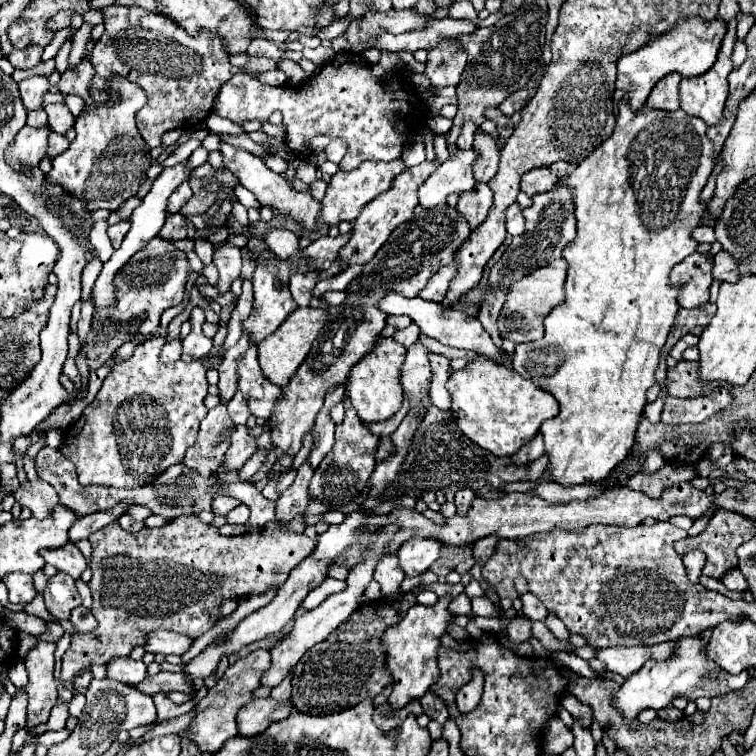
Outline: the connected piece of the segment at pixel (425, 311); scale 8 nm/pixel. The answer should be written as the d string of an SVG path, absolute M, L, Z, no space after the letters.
M389 292L381 300L379 308L383 308L383 312L387 312L387 314L405 314L405 316L409 316L421 328L423 334L439 340L441 344L447 344L447 346L453 346L453 348L463 348L463 350L473 350L477 354L489 356L489 360L495 360L495 362L503 358L503 352L497 346L493 346L493 340L487 334L487 330L481 326L481 322L473 316L467 316L465 312L461 312L457 308L443 310L441 304L427 302L427 300L421 300L421 298L405 298L397 292Z

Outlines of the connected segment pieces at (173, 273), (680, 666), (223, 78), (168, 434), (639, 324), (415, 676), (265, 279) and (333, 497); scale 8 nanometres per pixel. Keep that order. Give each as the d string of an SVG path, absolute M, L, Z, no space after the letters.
M155 236L143 250L135 252L115 276L115 304L101 308L97 314L93 314L91 330L81 346L87 356L89 370L101 368L121 344L131 342L137 334L155 332L159 328L159 318L163 310L181 304L189 272L191 266L185 252L177 250L161 236Z
M679 638L679 652L671 660L665 662L655 662L649 660L643 664L643 668L635 674L631 674L621 688L611 696L611 706L623 716L627 724L637 720L637 716L647 710L661 710L673 702L677 694L685 696L687 700L697 700L701 696L715 698L721 694L727 694L731 690L741 690L747 684L749 676L731 676L729 672L719 672L713 664L707 664L707 656L701 650L701 638Z
M115 4L105 8L103 18L105 34L91 54L95 70L89 84L91 98L101 104L105 102L107 94L103 94L103 86L107 84L107 76L119 74L129 82L135 82L147 96L147 104L137 112L137 128L149 148L157 148L167 130L187 130L201 124L211 114L223 82L227 82L231 74L243 72L243 68L233 68L229 64L229 56L223 52L223 42L219 36L211 36L211 32L203 32L203 36L187 36L183 28L171 24L165 16L139 6L127 8Z
M195 307L191 311L192 330L183 340L183 351L190 351L195 362L159 362L165 336L147 340L137 346L133 356L117 364L95 400L83 410L81 418L69 428L69 436L61 444L61 452L75 464L81 486L115 486L135 488L151 484L169 466L179 464L185 450L195 442L199 424L207 414L203 404L207 396L207 368L199 362L213 346L202 331L205 314Z
M623 100L613 136L607 142L603 142L603 146L599 146L595 152L591 152L591 156L587 156L587 160L583 160L565 180L565 184L569 188L573 188L573 204L575 204L575 218L577 218L577 238L571 244L567 244L567 248L563 250L563 258L569 264L567 282L565 282L567 296L565 296L565 302L561 306L555 306L551 310L551 314L545 318L545 336L533 344L519 344L515 348L515 356L511 362L513 370L517 374L531 380L541 390L553 394L555 400L561 404L559 416L549 422L543 422L539 428L543 442L545 442L545 454L549 456L549 464L547 464L549 480L553 480L561 486L603 482L613 472L613 468L617 468L627 458L627 454L631 452L631 448L635 444L637 424L641 422L643 408L647 404L645 392L649 390L651 384L655 384L653 374L659 364L659 354L661 354L661 348L665 346L673 318L679 310L677 290L673 290L669 286L669 272L675 264L683 262L689 254L695 252L697 242L691 238L691 230L695 226L699 226L701 218L705 216L705 204L699 202L699 194L713 170L713 150L711 150L711 140L707 140L705 130L707 130L707 124L703 120L687 116L683 110L663 112L663 110L651 110L651 108L643 106L639 112L633 112L629 108L627 100Z
M441 596L435 606L421 606L415 604L413 608L407 610L405 618L389 626L383 632L383 650L385 650L385 664L387 670L393 678L391 682L391 696L387 698L387 704L391 708L403 708L411 700L419 700L431 684L439 678L439 668L437 668L437 648L439 648L439 638L447 632L447 626L453 622L453 616L449 614L447 606L451 602L451 596Z
M263 252L257 260L255 274L251 278L255 290L253 312L243 322L243 332L255 344L273 334L285 322L285 318L297 308L295 300L291 300L289 288L277 290L275 272L275 258L269 252Z
M353 406L347 408L345 420L335 428L335 446L329 452L329 458L323 458L319 468L313 472L309 490L315 494L319 502L327 504L329 508L337 508L351 502L367 486L369 476L375 470L377 446L379 446L379 436L371 434L371 430L359 420Z

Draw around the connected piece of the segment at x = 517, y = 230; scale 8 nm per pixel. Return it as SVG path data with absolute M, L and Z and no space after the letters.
M513 204L507 210L507 232L511 236L519 236L525 230L525 218L523 218L523 210L519 204Z

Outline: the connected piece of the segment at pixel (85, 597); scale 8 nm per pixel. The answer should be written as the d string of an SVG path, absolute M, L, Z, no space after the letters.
M79 578L76 580L76 587L82 599L82 605L85 608L90 608L92 605L92 595L89 585Z

